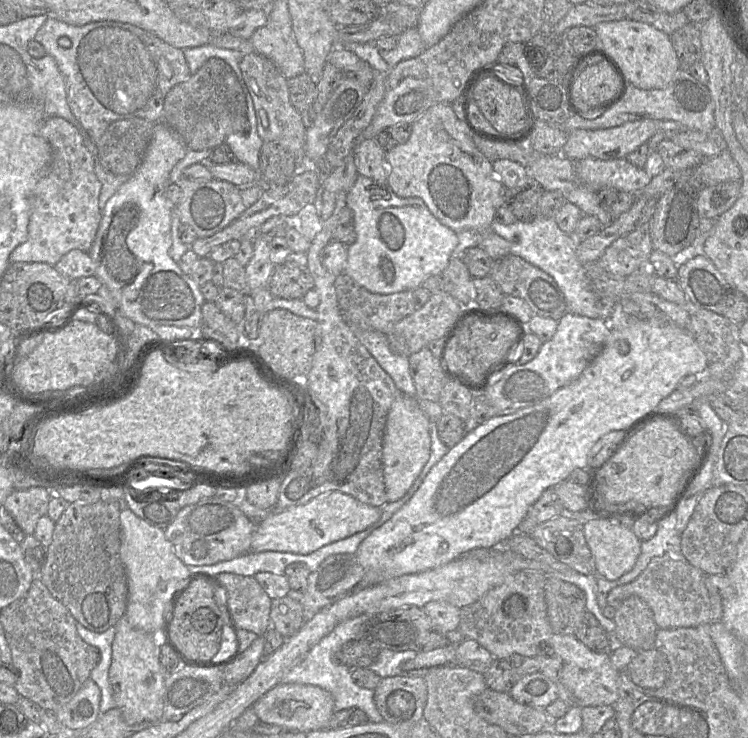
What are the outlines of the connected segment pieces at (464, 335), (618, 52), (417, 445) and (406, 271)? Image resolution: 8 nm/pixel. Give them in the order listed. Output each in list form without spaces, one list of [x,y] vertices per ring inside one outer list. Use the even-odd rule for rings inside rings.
[[[469,317],[460,326],[448,345],[449,365],[469,380],[477,382],[491,365],[508,356],[520,333],[519,324],[506,317]]]
[[[623,18],[599,23],[594,30],[599,46],[618,63],[629,84],[636,88],[663,89],[681,68],[669,35],[650,24]]]
[[[401,394],[390,408],[383,438],[382,466],[387,502],[395,502],[408,492],[427,463],[430,453],[430,419],[416,397]]]
[[[359,175],[355,183],[349,190],[346,198],[346,206],[354,215],[354,229],[356,232],[356,240],[348,246],[347,261],[344,272],[349,275],[360,286],[364,287],[371,293],[375,294],[394,294],[402,291],[414,291],[421,287],[422,283],[430,276],[441,275],[453,258],[453,250],[458,244],[457,232],[443,225],[429,211],[424,201],[417,197],[401,198],[398,197],[385,182],[378,182],[371,178]]]

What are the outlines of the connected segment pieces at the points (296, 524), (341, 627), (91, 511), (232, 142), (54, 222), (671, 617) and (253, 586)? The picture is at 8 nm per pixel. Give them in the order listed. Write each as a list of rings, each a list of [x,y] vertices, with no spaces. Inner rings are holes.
[[[339,491],[326,492],[304,505],[272,509],[268,517],[256,524],[249,552],[280,551],[309,554],[367,529],[380,517],[380,507],[361,503]]]
[[[360,615],[339,623],[328,635],[321,639],[307,654],[305,659],[290,669],[282,678],[280,684],[306,684],[320,687],[328,691],[334,700],[334,712],[349,708],[363,710],[369,722],[382,722],[383,718],[377,710],[374,701],[374,690],[359,687],[352,679],[351,669],[339,664],[335,656],[348,641],[361,639],[361,627],[371,615]]]
[[[119,501],[70,503],[55,522],[45,561],[36,573],[73,618],[94,632],[116,625],[126,612],[128,579],[121,557],[120,512]]]
[[[254,105],[248,106],[249,131],[227,136],[225,143],[233,151],[236,161],[244,163],[252,169],[259,170],[259,154],[263,139],[257,132],[257,119]]]
[[[54,116],[45,117],[39,133],[50,144],[52,158],[31,197],[27,239],[11,252],[9,264],[41,262],[54,266],[73,249],[88,252],[101,221],[101,183],[95,174],[94,158],[84,143],[82,129]]]
[[[664,554],[653,558],[634,581],[612,589],[607,595],[607,603],[621,603],[631,596],[637,596],[651,609],[659,629],[712,624],[721,621],[723,598],[707,589],[705,578],[705,573],[686,560],[677,560],[670,554]]]
[[[217,574],[228,595],[228,606],[239,628],[263,636],[271,627],[272,599],[254,576]]]

